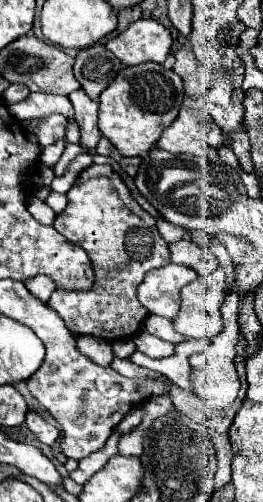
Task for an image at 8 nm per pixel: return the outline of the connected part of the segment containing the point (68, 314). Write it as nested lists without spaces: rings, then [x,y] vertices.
[[[93,164],[87,170],[83,170],[79,178],[75,180],[73,188],[67,192],[67,200],[69,200],[67,208],[61,214],[57,214],[53,228],[59,234],[63,234],[69,242],[79,244],[89,254],[93,262],[93,270],[95,270],[95,286],[91,288],[91,292],[55,290],[47,304],[59,314],[59,318],[65,322],[65,326],[73,334],[89,334],[107,342],[115,342],[117,338],[121,338],[121,332],[123,332],[123,338],[133,336],[135,332],[139,332],[139,328],[143,326],[143,320],[147,318],[147,308],[143,308],[141,302],[137,300],[137,286],[143,282],[147,272],[167,266],[171,262],[169,246],[157,232],[155,218],[149,216],[131,198],[129,188],[113,172],[109,164]]]

